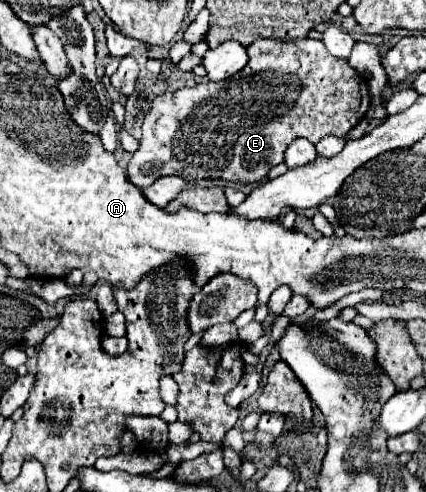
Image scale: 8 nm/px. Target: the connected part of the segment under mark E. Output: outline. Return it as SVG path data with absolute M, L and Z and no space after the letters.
M260 38L256 40L252 46L246 48L248 50L248 64L244 70L240 70L236 76L232 76L230 80L224 80L224 82L212 82L212 80L204 80L200 82L198 86L194 88L180 88L176 92L164 92L164 94L158 94L148 110L148 114L144 116L144 122L142 122L142 140L140 140L140 148L134 152L130 164L128 164L128 180L138 186L138 188L146 188L150 186L154 180L162 178L162 176L168 176L168 174L174 174L174 176L180 176L184 178L186 182L196 182L196 180L202 180L202 178L208 178L208 180L226 180L226 182L234 182L234 184L254 184L254 182L260 182L262 178L266 178L266 174L270 172L272 166L284 162L284 152L288 148L288 144L296 138L308 138L312 144L316 144L322 136L346 136L348 130L352 130L366 114L368 110L368 84L364 80L364 76L360 72L356 72L354 68L350 68L350 64L346 60L340 60L340 58L334 58L330 52L326 52L324 44L320 40L312 40L312 38L302 38L302 40L296 40L296 42L282 42L282 40L270 40L270 38Z

